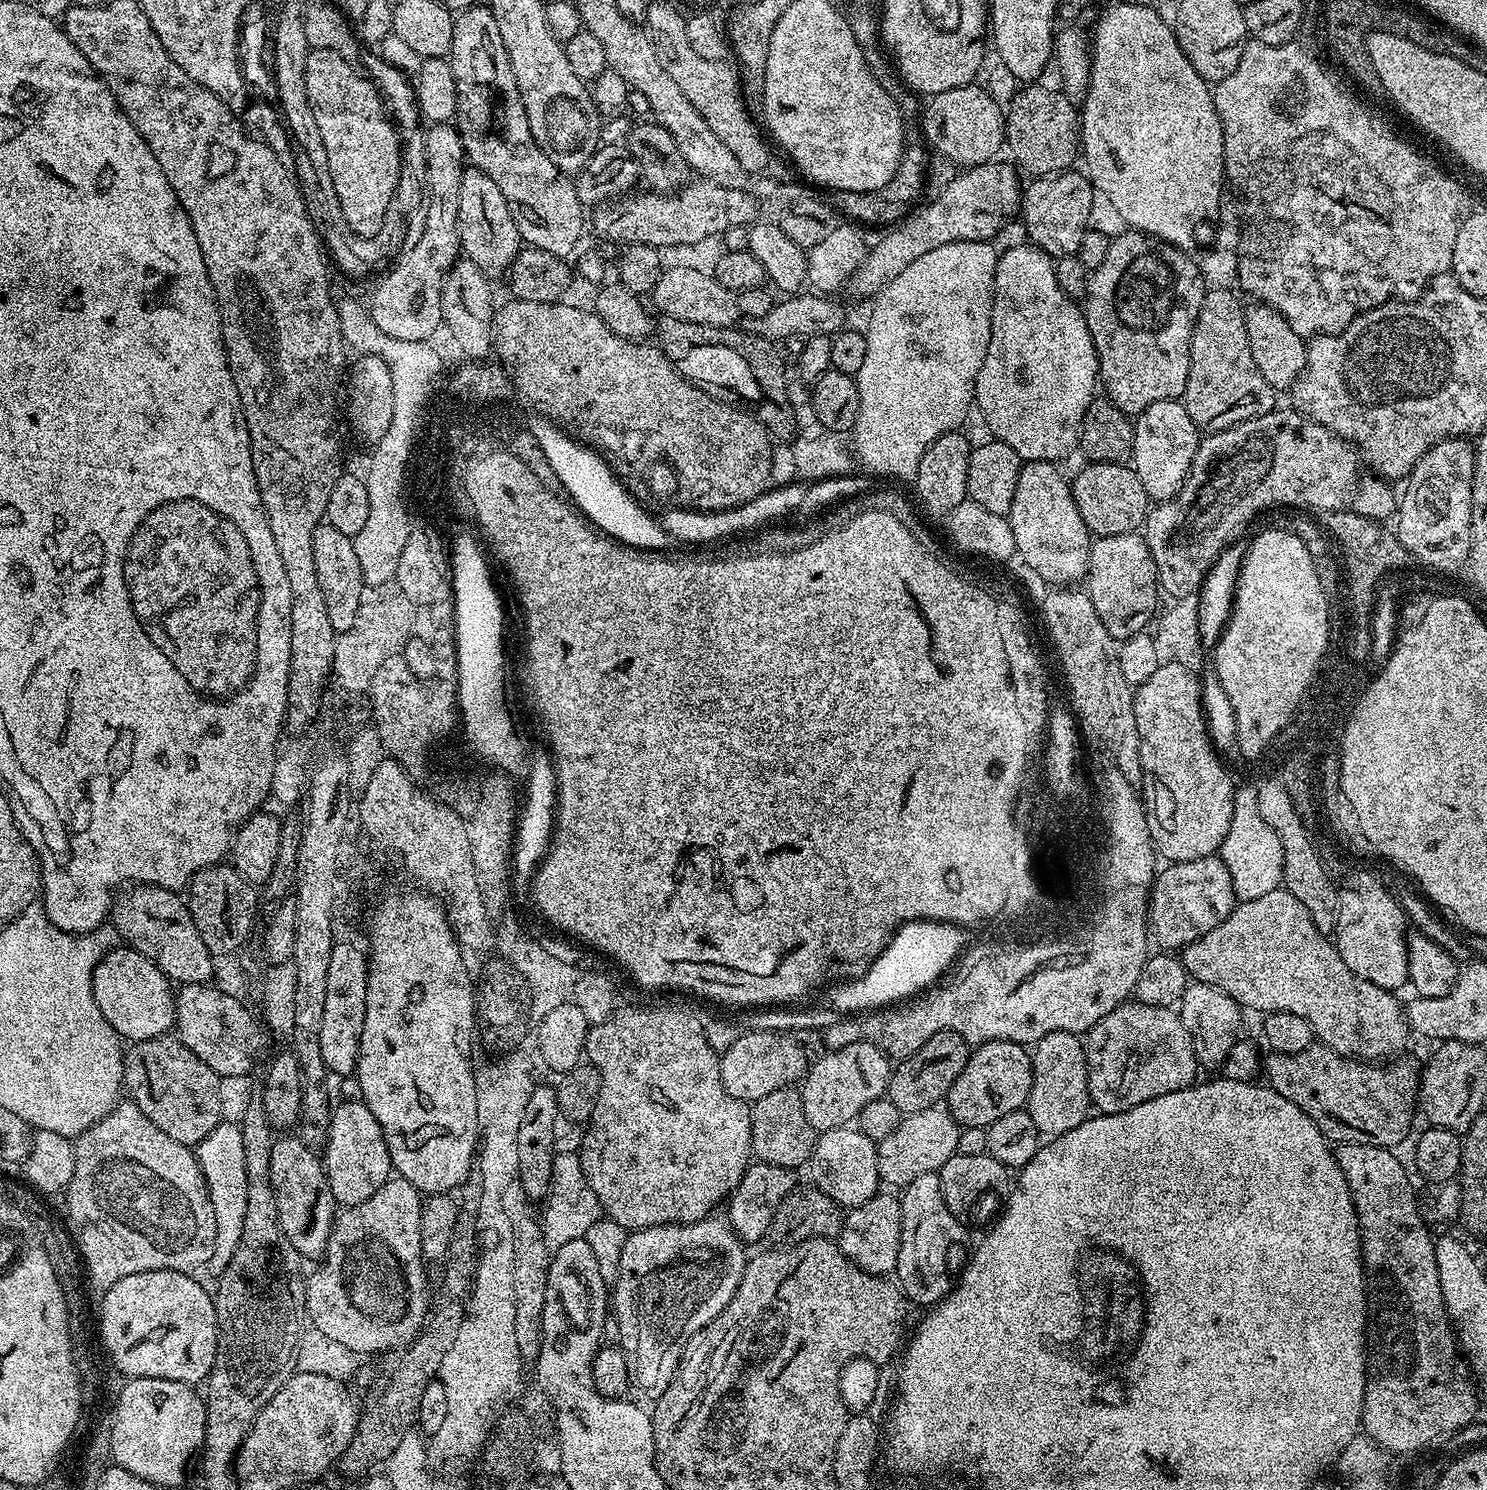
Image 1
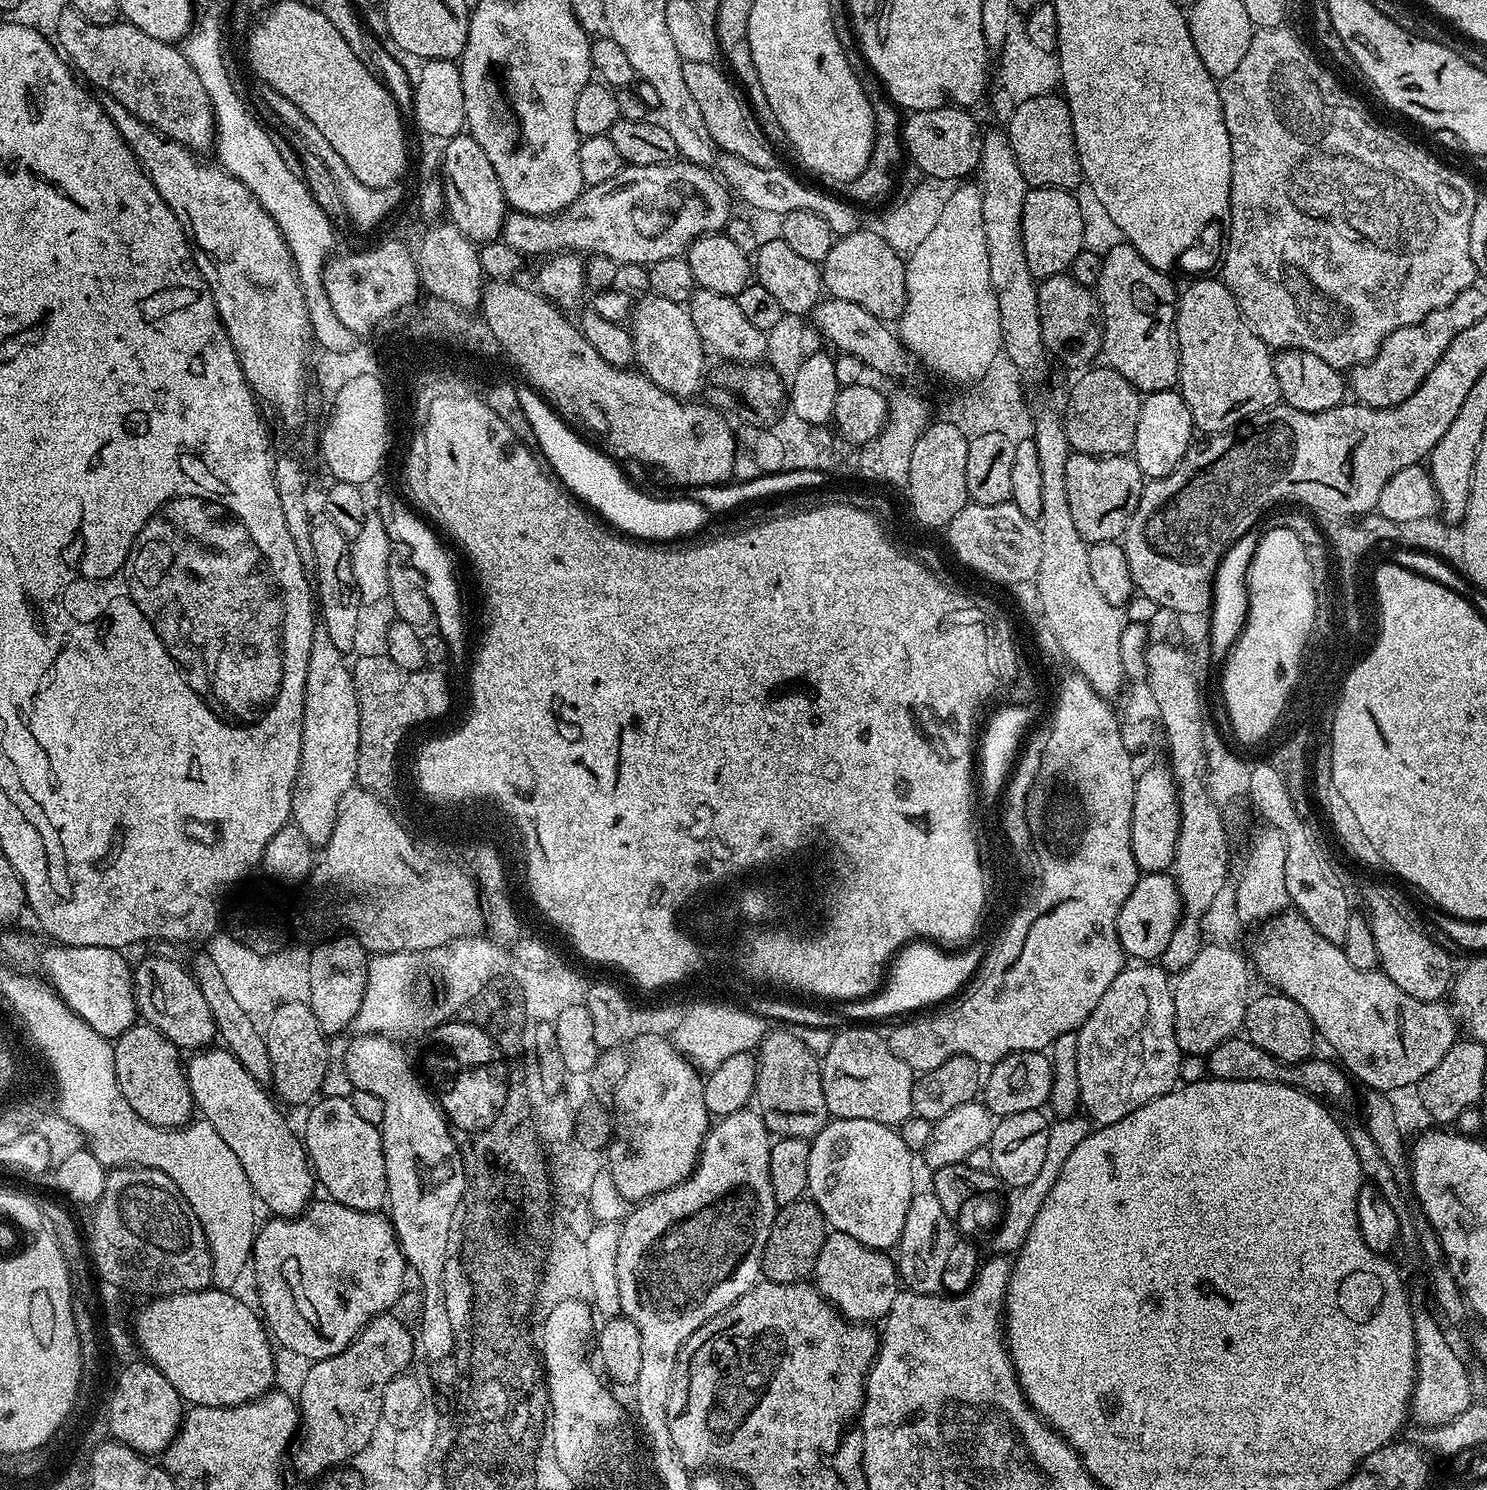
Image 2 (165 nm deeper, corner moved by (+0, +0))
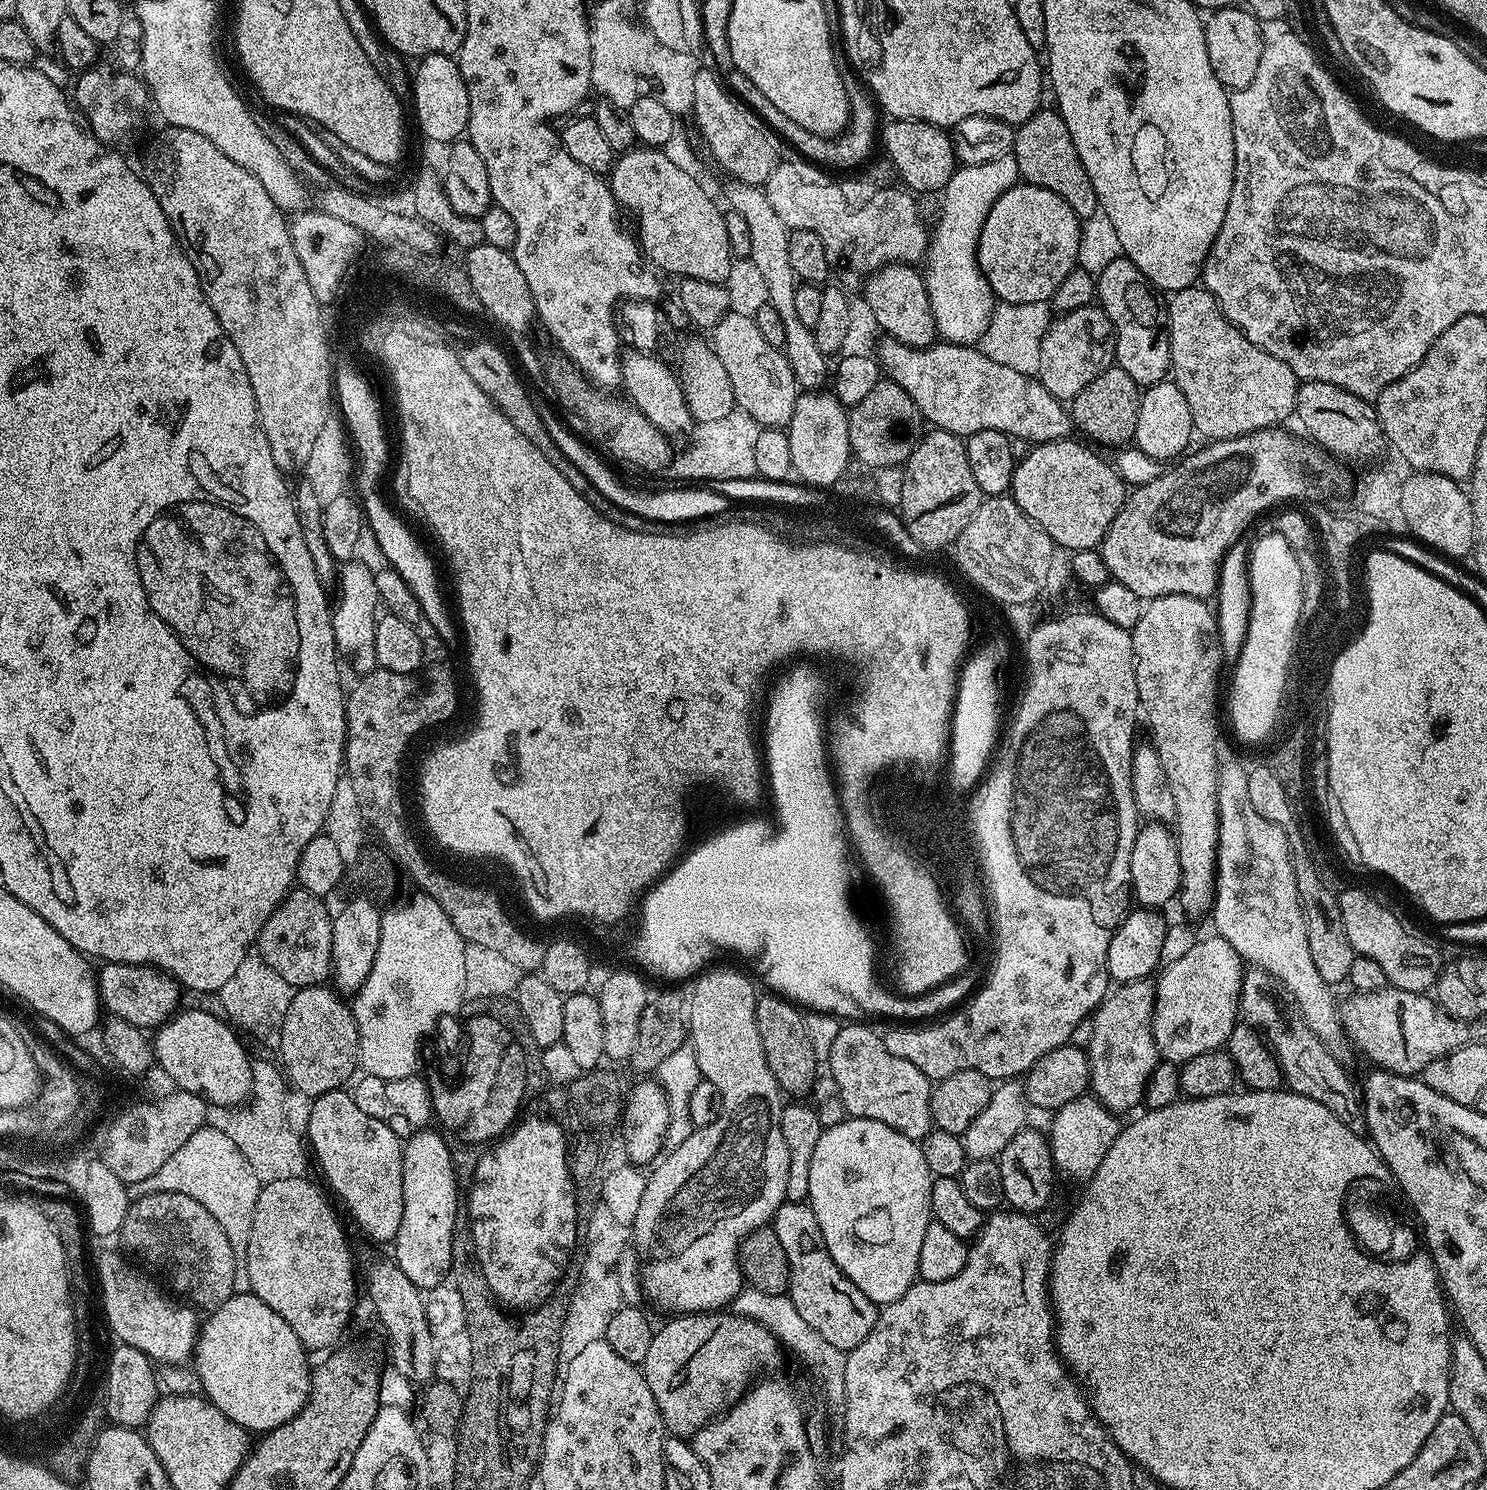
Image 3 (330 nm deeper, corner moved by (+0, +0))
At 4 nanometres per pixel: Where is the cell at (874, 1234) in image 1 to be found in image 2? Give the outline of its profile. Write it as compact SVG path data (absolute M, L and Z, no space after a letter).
M829 1231L816 1259L814 1287L845 1320L883 1321L890 1306L894 1306L894 1298L902 1290L897 1261L888 1256L891 1255L887 1251L862 1246L862 1242L850 1238L850 1234Z

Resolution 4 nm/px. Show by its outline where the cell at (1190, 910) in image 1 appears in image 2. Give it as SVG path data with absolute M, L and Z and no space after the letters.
M1168 872L1141 875L1134 890L1130 890L1130 898L1126 898L1116 923L1125 957L1132 959L1133 956L1133 961L1136 962L1159 961L1162 950L1166 950L1166 942L1170 942L1170 934L1174 934L1180 924L1183 910L1184 902L1180 898L1180 888L1176 885L1175 875Z

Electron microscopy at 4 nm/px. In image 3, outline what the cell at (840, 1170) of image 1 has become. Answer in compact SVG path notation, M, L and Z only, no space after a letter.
M844 1118L841 1124L829 1128L827 1125L818 1138L818 1146L814 1146L806 1203L814 1210L814 1218L818 1218L826 1250L838 1262L838 1270L877 1306L902 1298L920 1275L918 1254L922 1254L922 1238L926 1238L926 1226L934 1223L930 1206L933 1179L919 1143L877 1120Z

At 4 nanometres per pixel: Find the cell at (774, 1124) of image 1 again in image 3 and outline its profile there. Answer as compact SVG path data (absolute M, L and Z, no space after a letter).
M768 990L756 1001L756 1021L758 1034L762 1038L762 1050L766 1050L766 1062L780 1083L780 1091L800 1098L803 1092L812 1088L812 1079L816 1076L818 1061L814 1046L810 1046L810 1034L806 1030L805 1013L793 1001Z

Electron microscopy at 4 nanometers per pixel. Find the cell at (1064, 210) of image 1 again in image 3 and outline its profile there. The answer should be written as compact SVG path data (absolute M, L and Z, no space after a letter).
M1018 182L986 214L976 243L976 261L993 297L1006 303L1051 301L1062 278L1077 267L1080 217L1050 190Z

